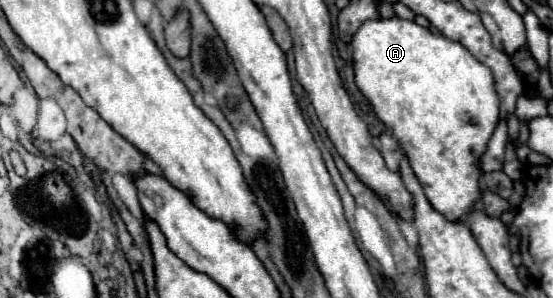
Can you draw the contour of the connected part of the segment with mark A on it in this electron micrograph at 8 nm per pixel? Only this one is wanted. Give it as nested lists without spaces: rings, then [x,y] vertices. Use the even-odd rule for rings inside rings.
[[[378,17],[364,21],[354,33],[350,47],[354,81],[358,89],[374,107],[376,117],[400,141],[428,201],[446,219],[464,219],[480,197],[478,159],[490,141],[500,115],[494,75],[486,65],[478,63],[462,45],[458,45],[458,41],[450,41],[444,35],[432,33],[422,25],[400,17]]]

